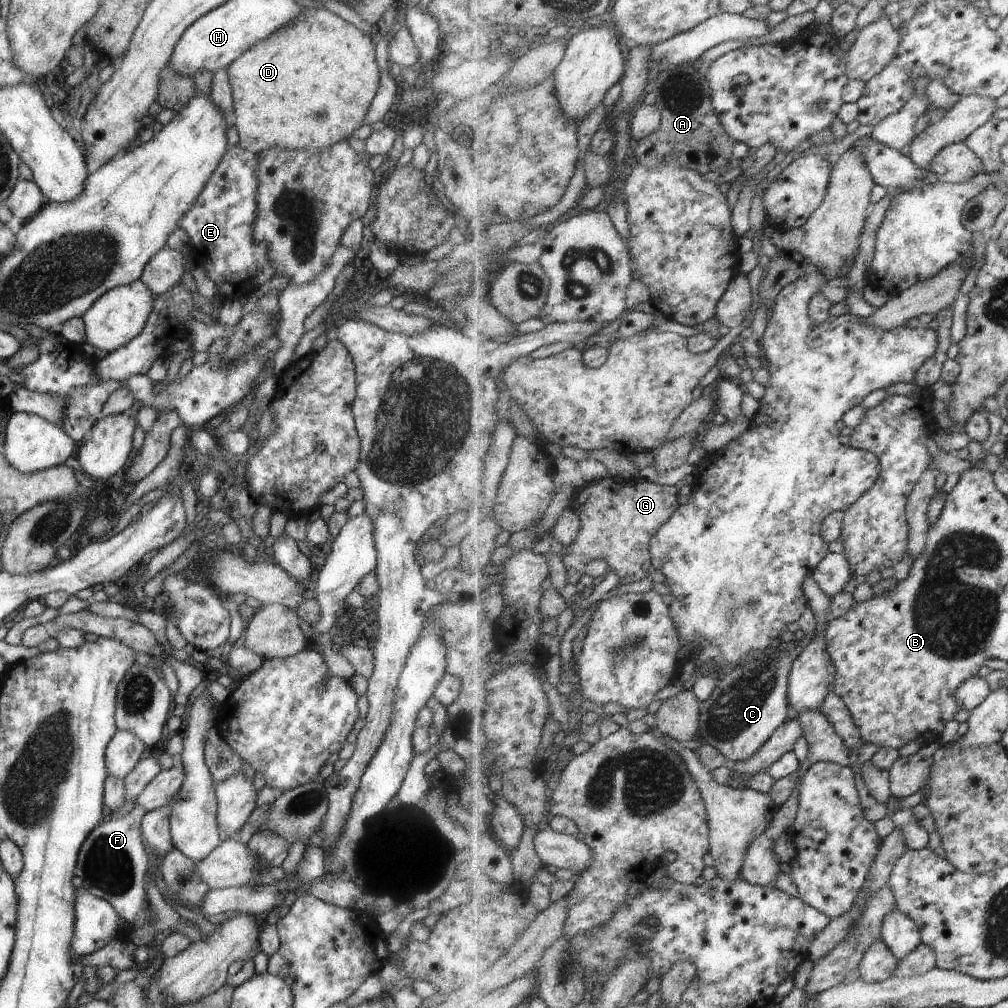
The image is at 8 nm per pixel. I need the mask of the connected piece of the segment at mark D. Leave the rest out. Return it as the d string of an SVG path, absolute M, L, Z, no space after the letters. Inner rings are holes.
M303 7L298 15L291 19L287 24L276 28L271 34L268 34L262 41L255 42L247 50L243 51L235 60L232 60L226 66L226 75L231 87L233 114L235 130L238 132L237 146L243 150L258 153L269 147L279 147L282 149L320 149L331 146L333 143L342 141L349 137L351 132L361 126L363 116L369 108L369 102L375 96L377 90L379 70L375 63L375 54L377 50L371 42L370 36L363 33L355 26L350 25L338 15L324 9L323 7Z

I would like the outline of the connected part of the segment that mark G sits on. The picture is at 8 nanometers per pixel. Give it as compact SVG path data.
M606 477L595 484L579 488L575 495L573 508L580 516L580 533L573 544L562 546L558 556L565 568L567 583L577 584L579 578L586 574L586 568L596 560L606 560L609 563L613 572L619 577L619 584L633 584L633 582L647 578L647 574L653 570L650 551L651 539L680 507L678 493L677 486L655 484L643 478L624 481L618 477Z

